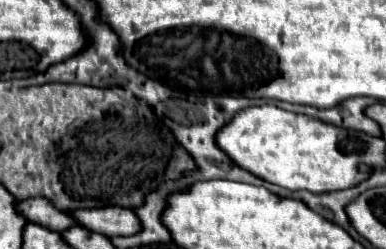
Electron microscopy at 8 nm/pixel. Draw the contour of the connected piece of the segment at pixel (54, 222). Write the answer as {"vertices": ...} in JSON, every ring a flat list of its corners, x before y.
{"vertices":[[41,197,19,201,17,209,29,221,39,223,39,225,43,225,47,229,53,229,53,231,65,231,65,229,71,229,71,227,77,225,77,221,75,221,75,217,71,213,59,211,51,201,41,199]]}

